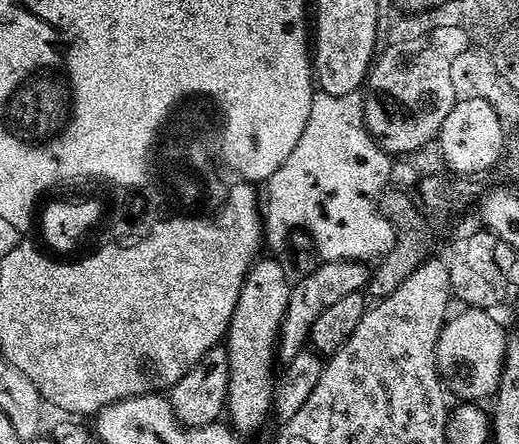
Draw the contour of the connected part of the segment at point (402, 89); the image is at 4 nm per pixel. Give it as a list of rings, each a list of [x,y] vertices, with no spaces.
[[[434,26],[427,34],[391,41],[377,55],[364,83],[362,111],[366,127],[380,148],[391,156],[410,156],[413,150],[437,139],[444,116],[452,112],[455,97],[451,79],[452,62],[467,50],[469,33],[458,26]]]

